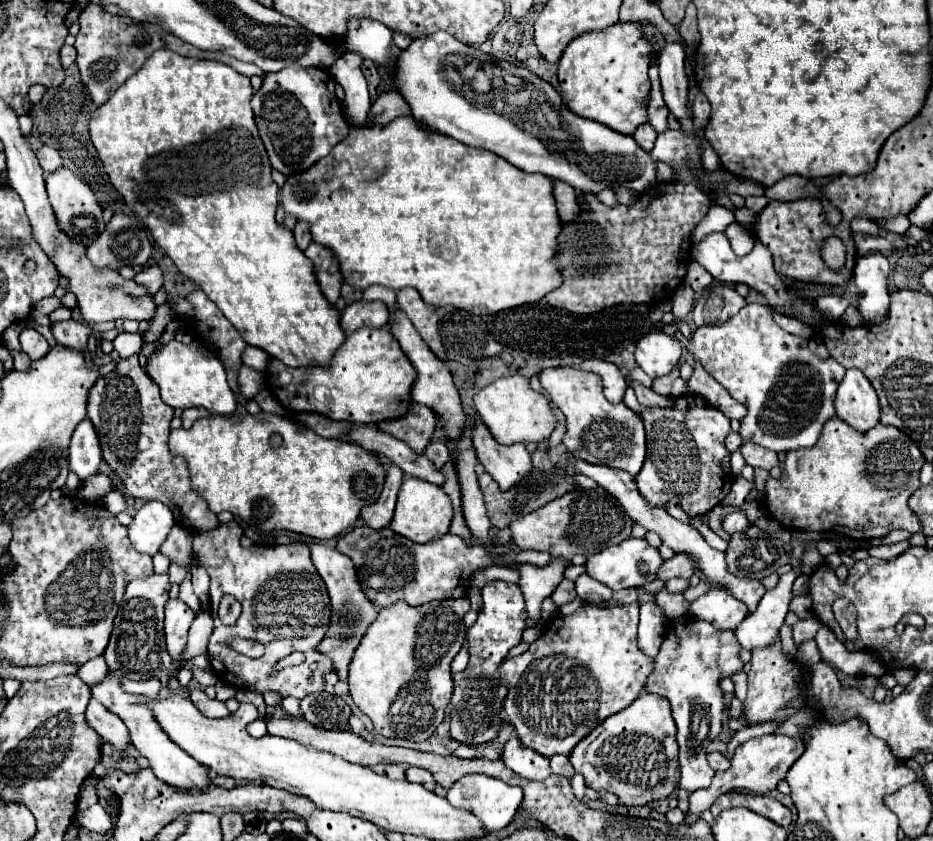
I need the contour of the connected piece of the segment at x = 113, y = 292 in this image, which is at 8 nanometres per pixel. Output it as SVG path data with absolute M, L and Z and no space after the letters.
M61 229L57 231L61 237L61 249L53 253L53 265L61 277L69 281L69 291L75 293L81 317L87 323L105 323L117 319L133 319L133 321L151 321L157 309L153 297L149 295L147 287L135 283L133 279L123 279L117 269L93 269L89 259L85 257L85 245L73 241Z

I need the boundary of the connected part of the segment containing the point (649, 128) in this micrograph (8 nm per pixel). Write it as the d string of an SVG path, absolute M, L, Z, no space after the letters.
M645 123L645 125L639 125L637 131L635 131L635 141L645 149L645 151L651 151L653 145L655 145L655 139L657 139L657 131L653 129L653 125Z

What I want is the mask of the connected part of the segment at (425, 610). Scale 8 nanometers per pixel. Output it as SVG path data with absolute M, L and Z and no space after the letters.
M465 597L449 601L431 601L421 607L395 603L379 611L377 621L371 623L371 627L367 629L349 665L349 693L355 705L373 721L373 727L379 735L391 739L425 741L443 723L445 707L451 701L453 693L451 661L459 653L467 637L467 627L463 625L463 615L467 611L469 601Z

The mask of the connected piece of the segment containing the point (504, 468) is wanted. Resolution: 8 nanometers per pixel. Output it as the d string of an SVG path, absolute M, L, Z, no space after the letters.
M475 421L473 447L477 451L479 463L499 483L501 489L513 487L531 471L531 455L525 445L515 443L507 447L497 443L489 429L481 425L481 421Z

